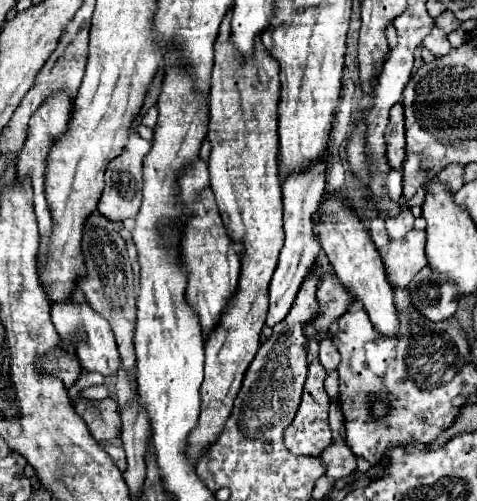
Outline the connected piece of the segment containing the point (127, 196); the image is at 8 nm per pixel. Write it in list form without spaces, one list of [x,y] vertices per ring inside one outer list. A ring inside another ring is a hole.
[[[130,128],[128,134],[128,142],[122,150],[120,156],[116,156],[114,160],[110,160],[106,174],[104,174],[104,190],[98,202],[98,212],[106,218],[110,218],[112,222],[120,222],[124,218],[134,218],[138,214],[140,202],[142,202],[142,164],[146,154],[150,152],[152,142],[144,140],[134,128]]]

